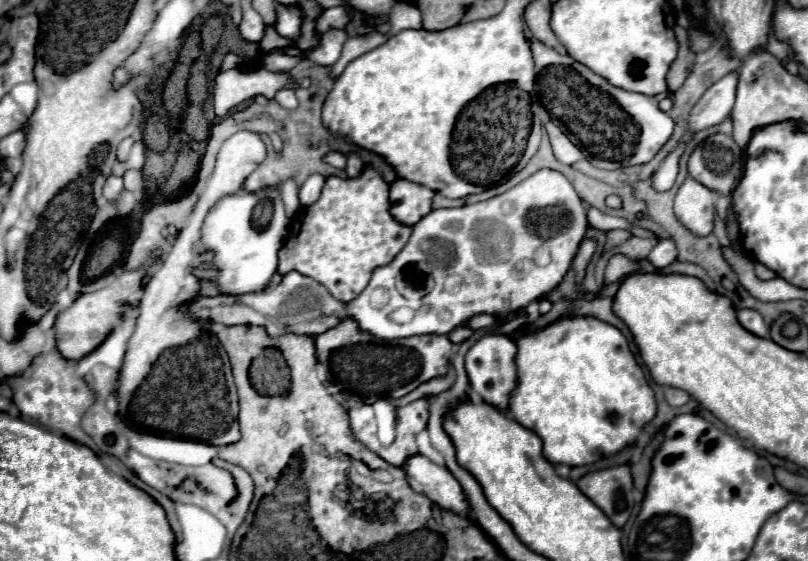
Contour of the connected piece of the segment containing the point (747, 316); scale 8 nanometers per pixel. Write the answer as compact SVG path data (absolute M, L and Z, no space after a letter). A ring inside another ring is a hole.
M742 310L738 312L738 322L752 334L756 336L766 336L768 334L768 326L762 320L762 316L758 316L758 312L750 312L750 310Z

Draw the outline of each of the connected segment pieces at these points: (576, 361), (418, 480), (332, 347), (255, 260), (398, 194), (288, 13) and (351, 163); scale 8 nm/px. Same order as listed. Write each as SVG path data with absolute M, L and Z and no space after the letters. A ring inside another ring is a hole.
M574 316L574 320L558 320L558 324L550 322L544 328L538 328L534 332L522 332L516 330L512 334L512 340L516 342L516 374L518 374L518 384L514 388L514 392L510 392L510 402L508 402L508 410L512 414L512 418L516 422L520 422L524 428L536 432L542 438L542 454L546 456L546 460L550 460L552 464L568 464L568 466L582 466L582 464L592 464L602 456L608 454L616 454L618 450L622 450L624 446L632 444L638 436L638 432L642 430L642 426L646 422L650 422L656 414L656 400L654 400L654 392L650 390L642 368L638 366L638 362L634 360L628 340L622 336L622 332L598 318L592 316Z
M422 454L410 456L410 460L406 460L402 468L414 492L422 492L430 500L434 500L434 504L452 510L456 514L470 512L470 506L462 494L460 484L446 468L434 464L430 458Z
M348 318L316 338L316 352L318 360L330 368L332 378L342 384L346 392L362 396L362 400L368 402L378 398L400 398L422 382L446 372L452 346L446 336L410 336L392 342L392 348L374 348L376 342L378 340L372 334L360 332L356 322Z
M270 186L264 194L234 194L222 198L206 216L202 228L202 248L214 252L212 270L218 270L216 284L224 294L248 294L260 292L272 278L278 266L278 250L282 248L290 220L284 214L282 196L278 192L280 186ZM268 200L274 206L272 220L266 228L258 230L252 224L252 212L256 204Z
M398 178L396 182L392 182L392 188L390 188L389 198L392 202L390 212L402 224L414 226L418 220L430 214L434 196L436 196L434 190L422 184Z
M278 4L276 8L276 22L274 28L278 34L294 38L300 34L300 26L302 26L302 16L298 10L288 10L284 4Z
M348 152L348 154L346 154L346 158L348 158L348 164L346 164L346 174L348 174L350 178L358 176L358 174L360 174L360 170L362 170L362 166L364 166L364 162L360 160L360 156L358 156L356 152Z

